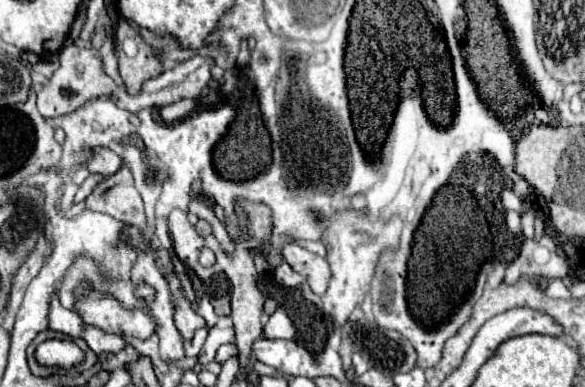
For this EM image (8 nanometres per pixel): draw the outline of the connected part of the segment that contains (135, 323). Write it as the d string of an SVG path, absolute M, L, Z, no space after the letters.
M96 292L84 294L84 298L76 304L76 310L84 322L100 326L106 332L122 332L136 338L148 338L154 332L154 322L146 312L124 310L114 298L100 296Z

